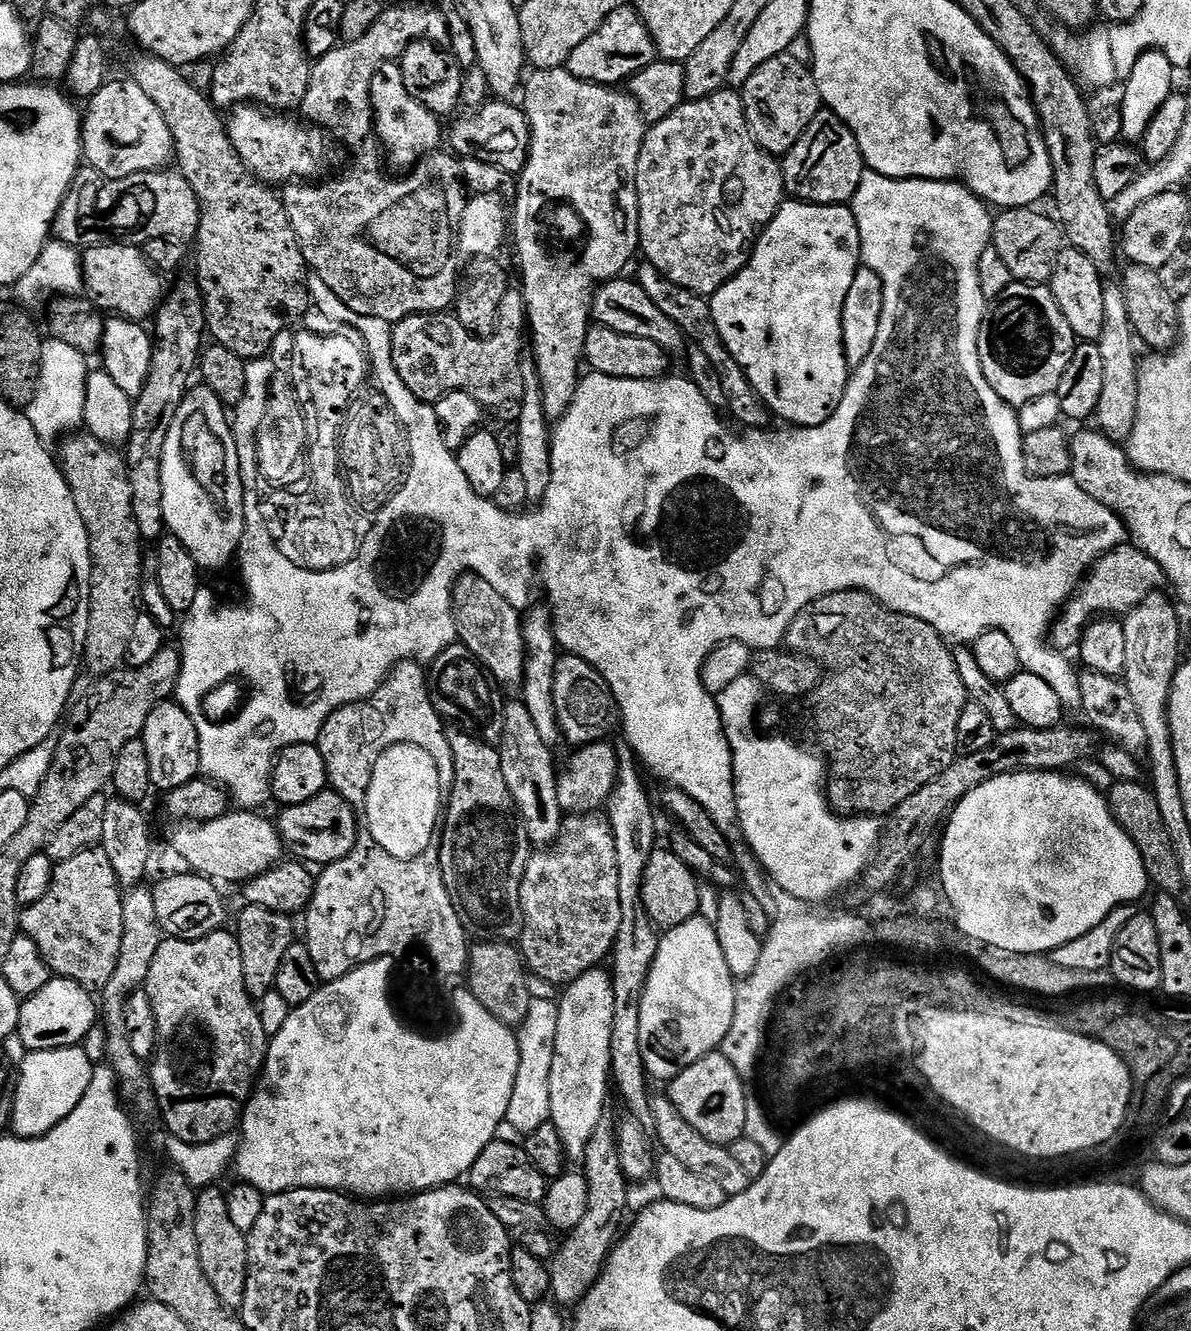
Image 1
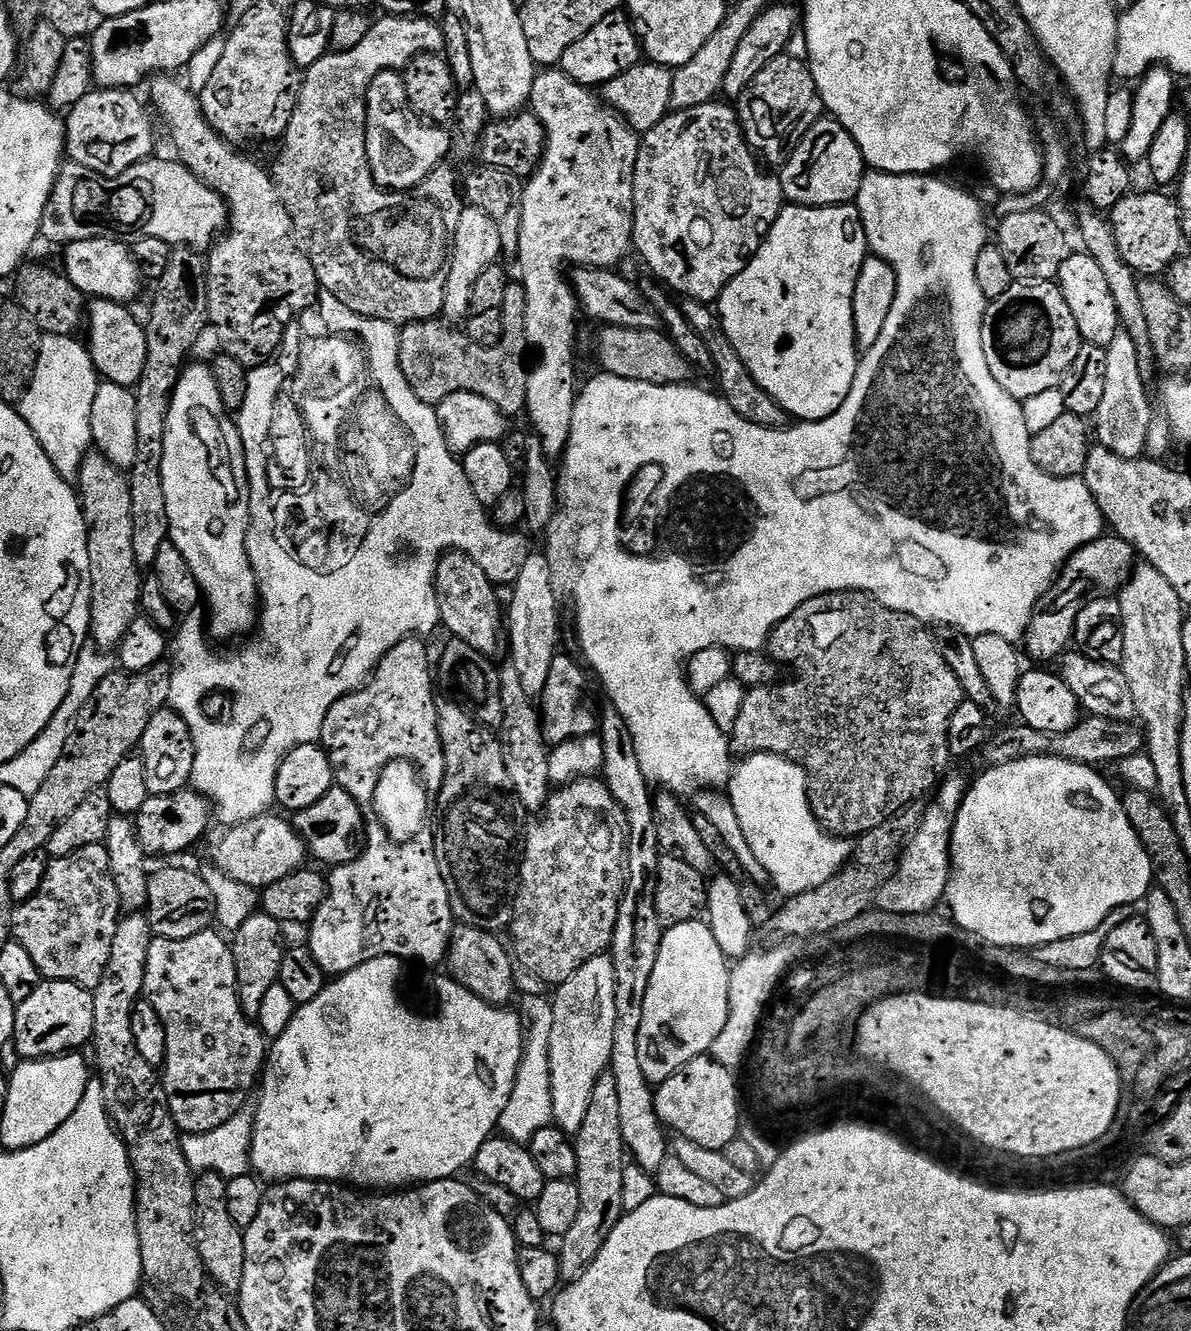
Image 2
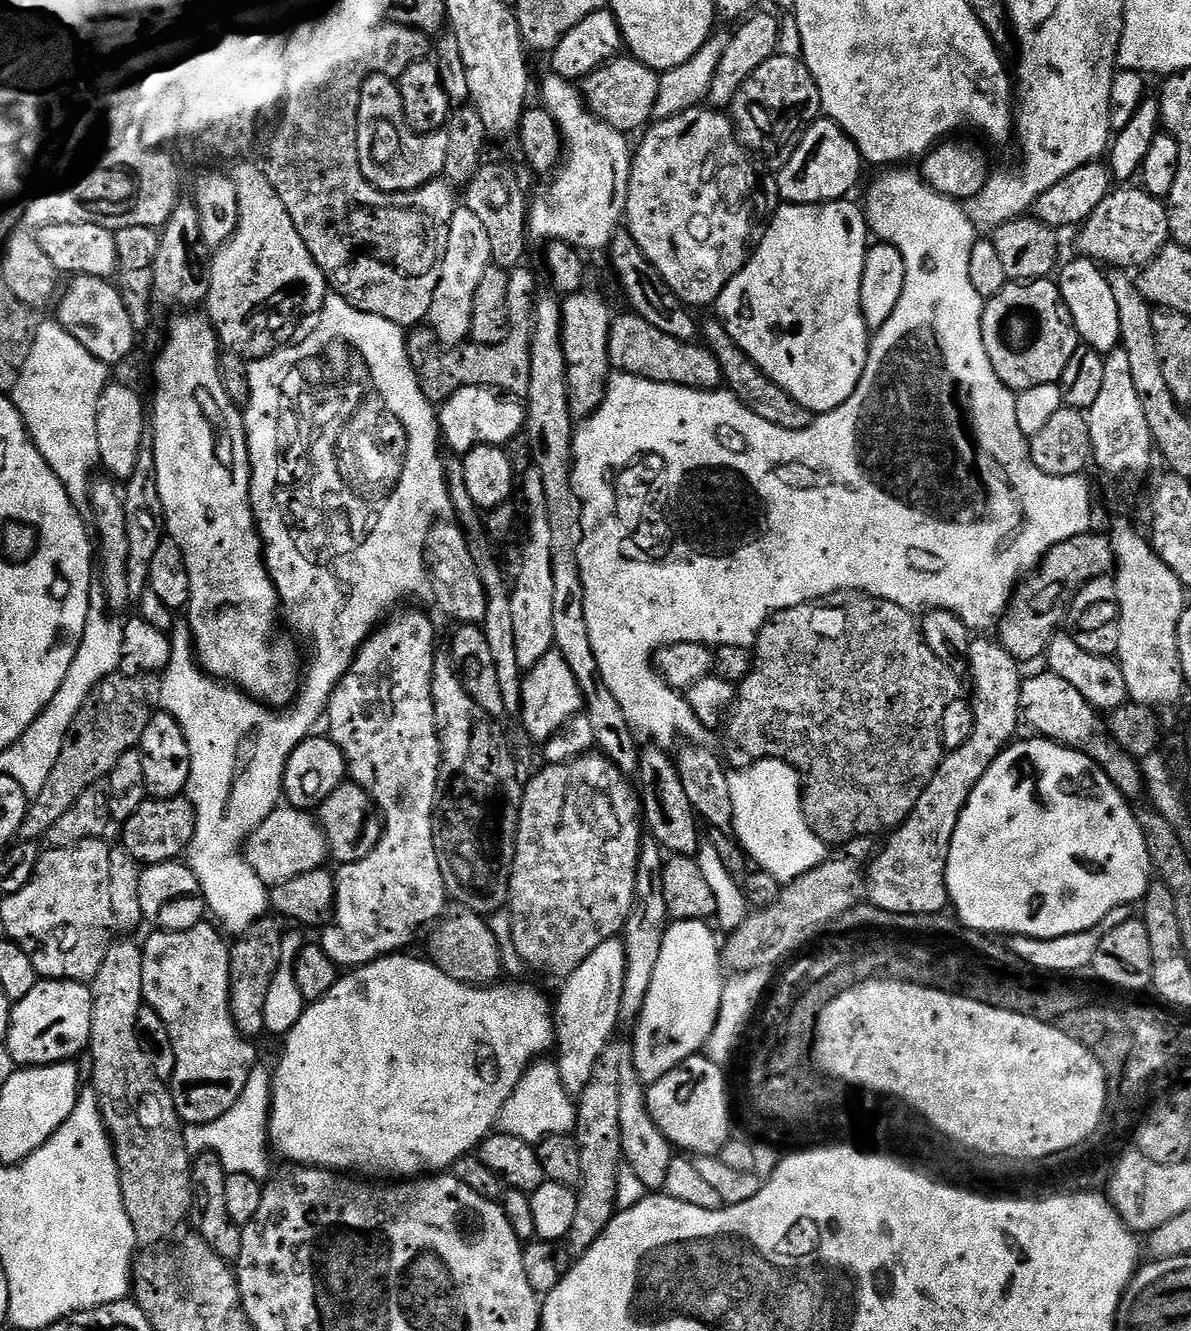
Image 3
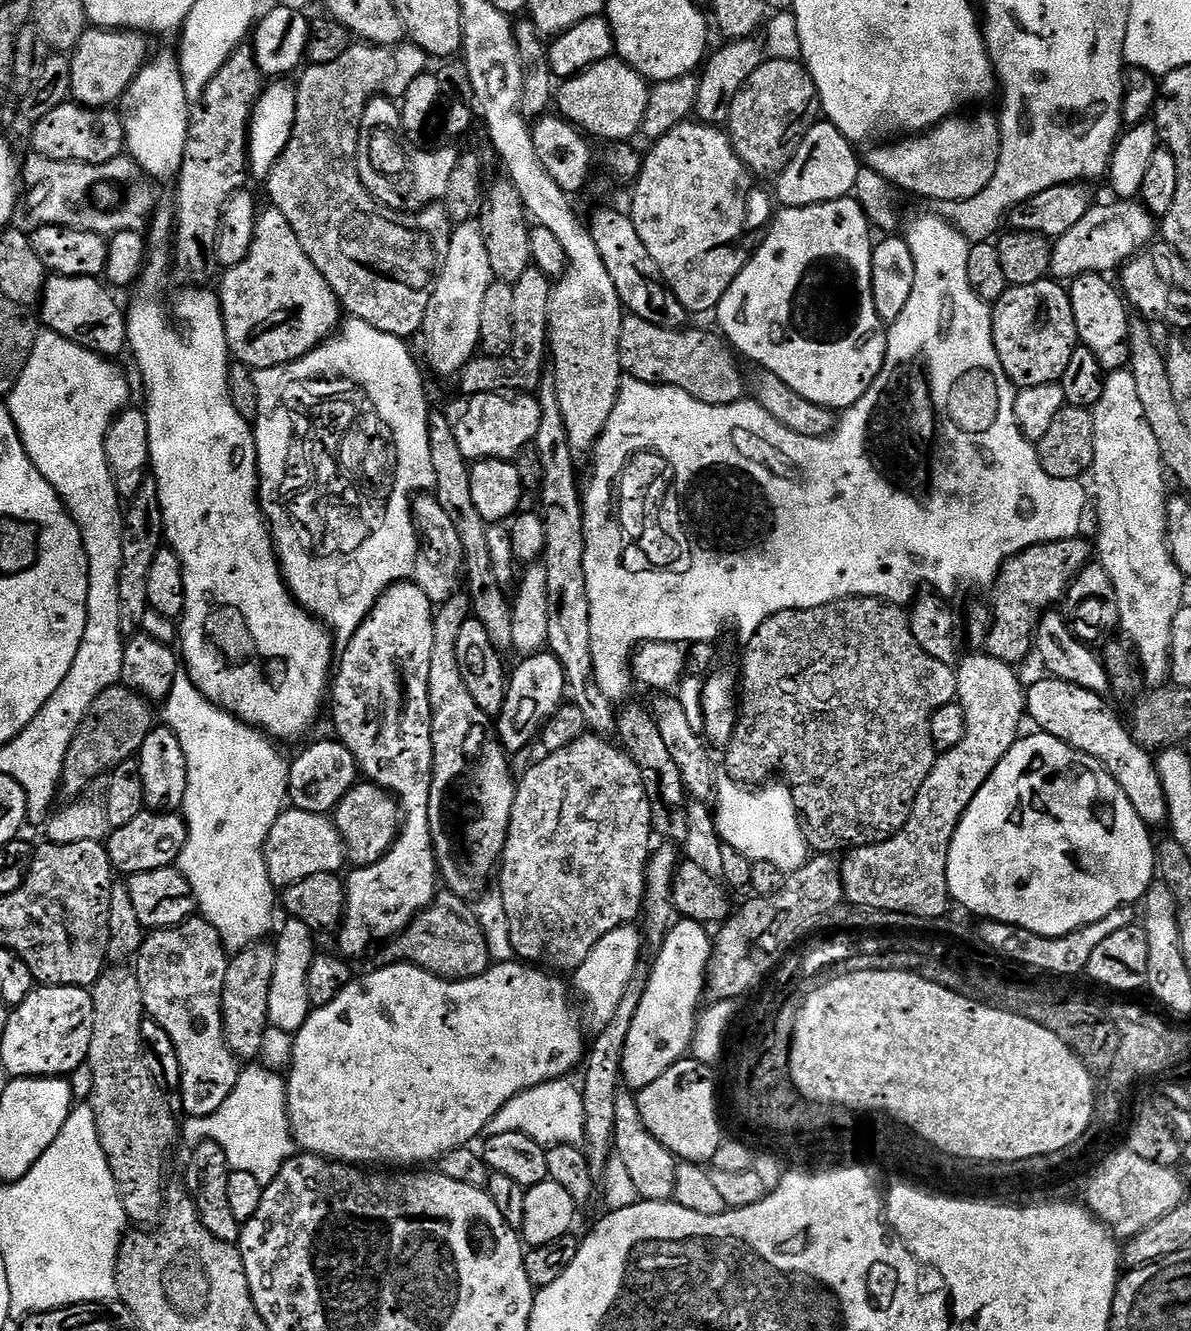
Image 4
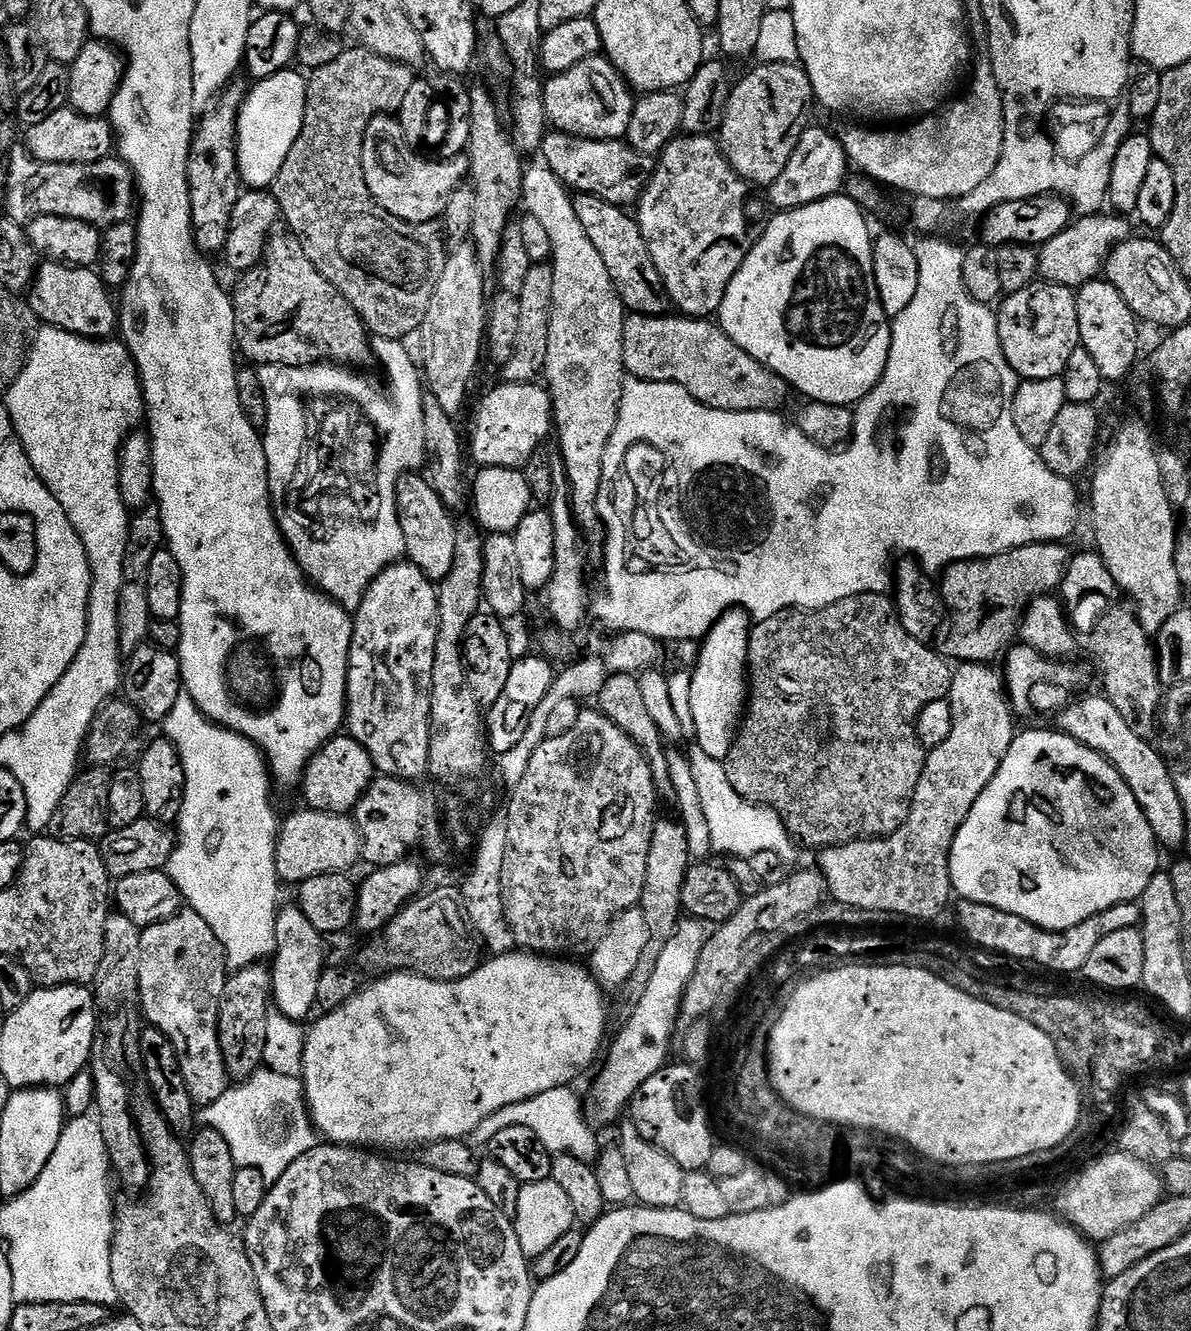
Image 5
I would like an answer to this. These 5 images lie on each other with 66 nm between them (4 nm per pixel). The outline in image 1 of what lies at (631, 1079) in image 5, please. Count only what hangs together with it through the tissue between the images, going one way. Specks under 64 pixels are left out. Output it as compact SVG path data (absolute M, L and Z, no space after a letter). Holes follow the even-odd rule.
M697 918L663 933L642 998L642 1026L638 1026L642 1062L653 1081L670 1082L683 1068L719 1049L730 1030L730 1022L734 1022L736 985L722 954L718 934L707 920Z

